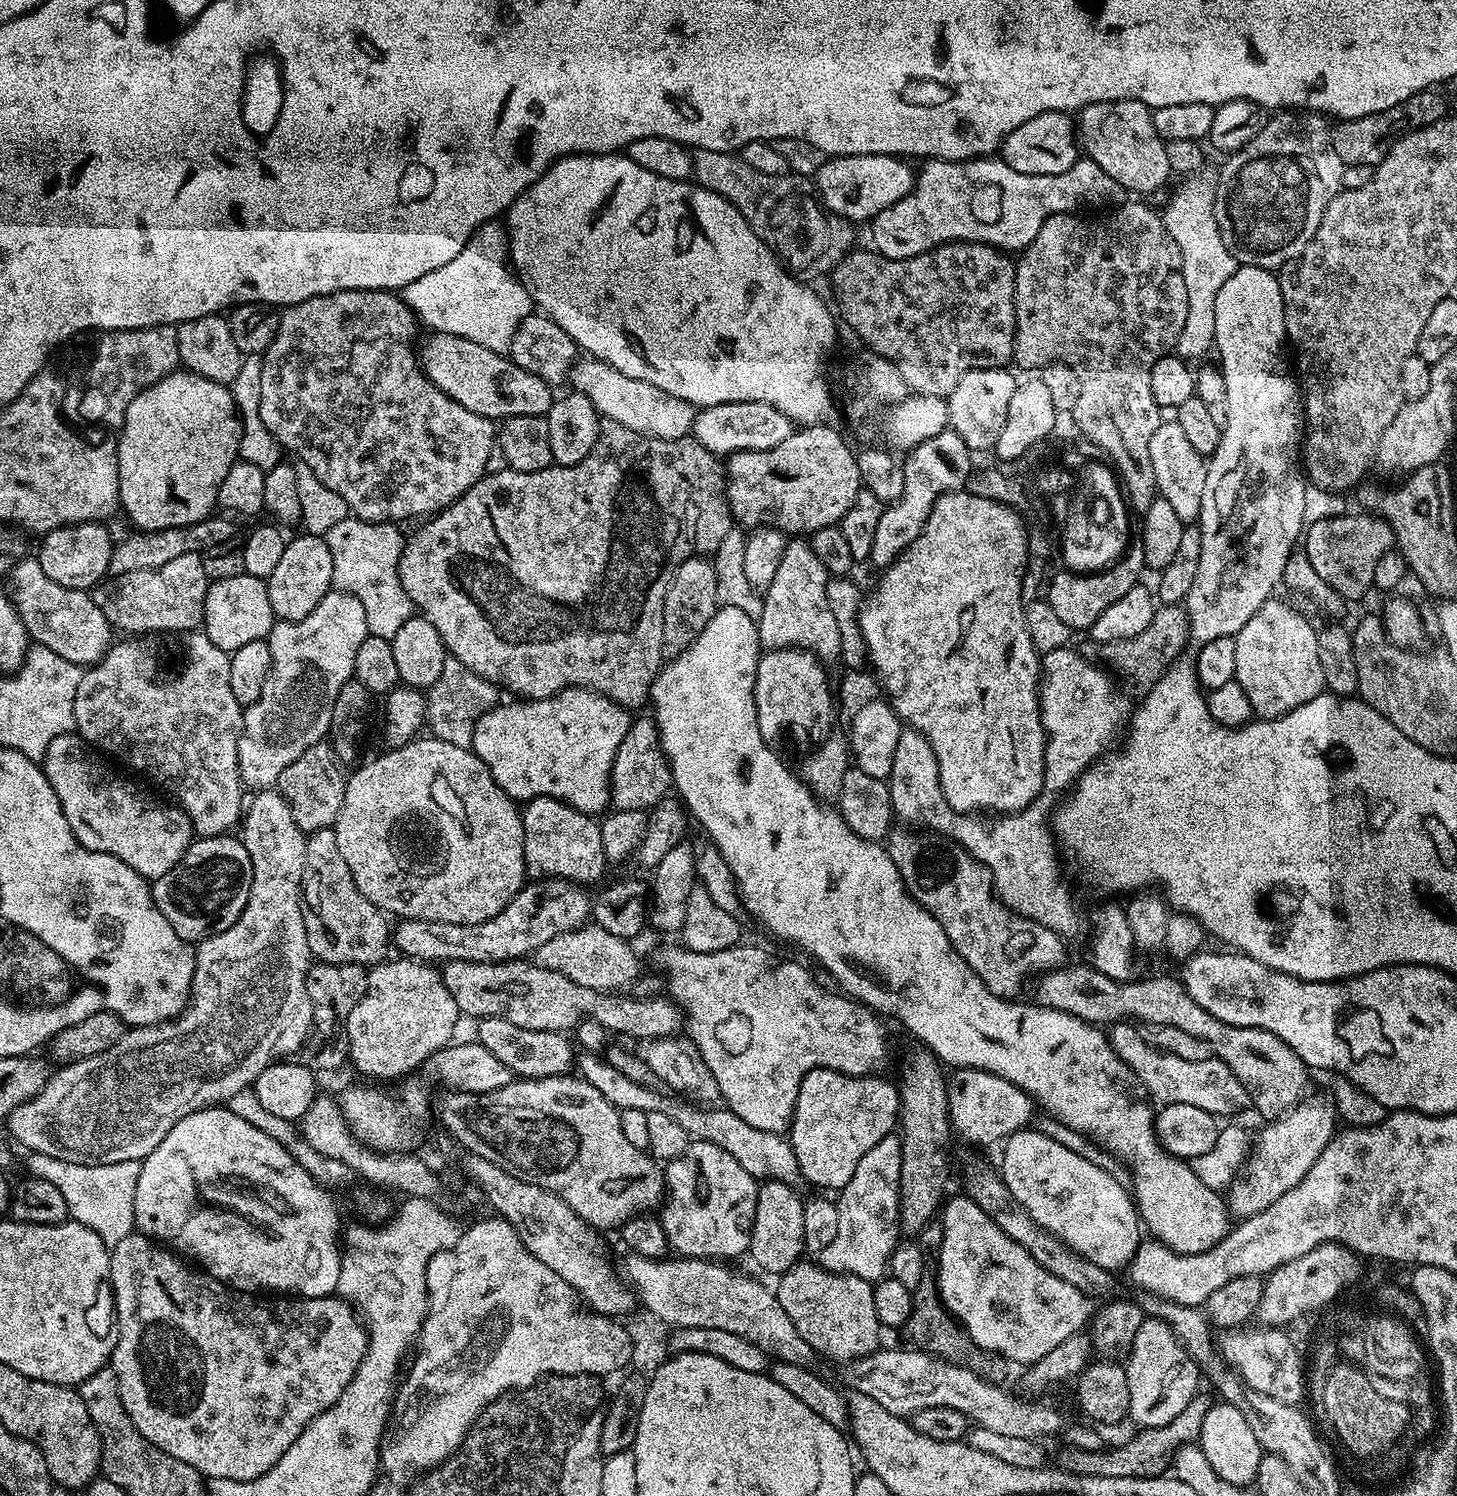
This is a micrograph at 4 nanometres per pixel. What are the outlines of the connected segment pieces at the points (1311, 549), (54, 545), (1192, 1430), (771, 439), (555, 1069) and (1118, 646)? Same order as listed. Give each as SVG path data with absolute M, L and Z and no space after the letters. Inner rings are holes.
M1375 514L1371 520L1345 520L1343 516L1331 516L1325 520L1308 524L1306 531L1303 533L1303 555L1308 557L1310 566L1314 566L1318 578L1322 578L1322 582L1329 584L1339 596L1344 597L1345 601L1360 600L1367 592L1370 592L1374 582L1376 563L1378 563L1378 558L1382 558L1380 552L1386 554L1384 548L1387 548L1389 552L1393 551L1393 548L1388 544L1388 532L1392 527L1388 525L1384 528L1386 521L1383 524L1376 524L1378 519L1379 516Z
M88 521L56 528L47 533L41 539L43 542L40 550L36 552L39 566L48 578L67 589L88 590L95 587L107 575L109 562L112 560L114 540L111 540L106 527L105 523Z
M1197 1394L1173 1420L1166 1422L1166 1426L1157 1428L1140 1428L1137 1436L1129 1438L1125 1444L1117 1448L1091 1452L1090 1449L1065 1447L1065 1452L1058 1460L1059 1467L1065 1468L1079 1476L1109 1476L1110 1478L1130 1478L1131 1476L1158 1476L1167 1473L1170 1461L1180 1449L1188 1444L1196 1444L1200 1439L1202 1422L1206 1414L1212 1409L1213 1401L1207 1400L1204 1394Z
M730 402L699 409L690 435L716 457L727 458L734 452L770 450L778 446L778 442L786 442L786 438L791 436L793 431L794 425L788 413L766 402Z
M485 1016L477 1019L475 1039L502 1066L511 1070L513 1077L526 1080L541 1080L551 1076L566 1076L573 1071L572 1044L562 1032L547 1032L546 1030L526 1030L522 1026L514 1026L514 1022L506 1022L506 1018L490 1018Z
M1166 604L1157 607L1154 618L1150 618L1150 626L1146 626L1146 630L1142 630L1142 634L1134 634L1134 638L1110 642L1109 644L1087 643L1079 645L1078 648L1084 659L1097 660L1101 665L1109 664L1109 666L1104 666L1111 669L1113 673L1116 671L1137 694L1143 694L1149 692L1160 681L1168 667L1180 659L1182 653L1187 649L1184 647L1190 644L1188 613L1183 607Z

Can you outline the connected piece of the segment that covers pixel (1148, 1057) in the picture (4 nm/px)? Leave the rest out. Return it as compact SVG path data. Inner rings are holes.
M1121 1022L1111 1029L1110 1039L1112 1048L1130 1070L1134 1070L1136 1077L1144 1084L1149 1097L1153 1101L1160 1100L1161 1105L1174 1103L1186 1103L1198 1106L1201 1110L1208 1111L1212 1116L1223 1118L1240 1112L1249 1107L1248 1091L1242 1086L1242 1082L1218 1059L1210 1059L1206 1062L1182 1062L1182 1058L1174 1058L1168 1054L1162 1054L1158 1050L1149 1047L1142 1042L1139 1027L1128 1022Z

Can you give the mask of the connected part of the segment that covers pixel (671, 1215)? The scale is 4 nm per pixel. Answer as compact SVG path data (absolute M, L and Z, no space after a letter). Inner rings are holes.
M692 1140L687 1150L676 1160L666 1164L666 1200L672 1203L663 1209L662 1220L665 1225L676 1224L681 1220L684 1224L693 1224L696 1228L704 1228L704 1240L696 1244L695 1255L700 1258L722 1258L718 1256L740 1256L749 1251L752 1243L752 1223L756 1209L757 1177L746 1174L742 1166L738 1166L738 1158L726 1154L718 1146L705 1140Z

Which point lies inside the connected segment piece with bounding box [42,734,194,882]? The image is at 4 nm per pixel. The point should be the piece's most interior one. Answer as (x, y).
(107, 814)

